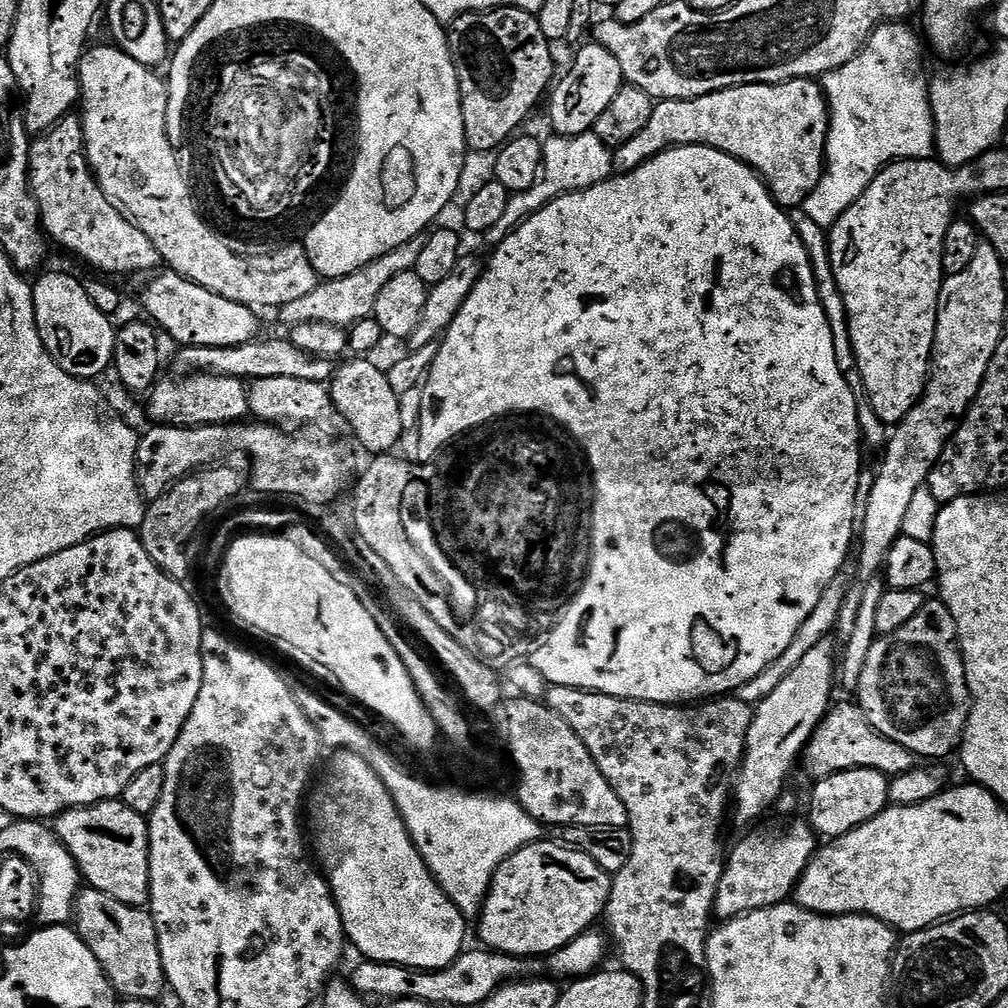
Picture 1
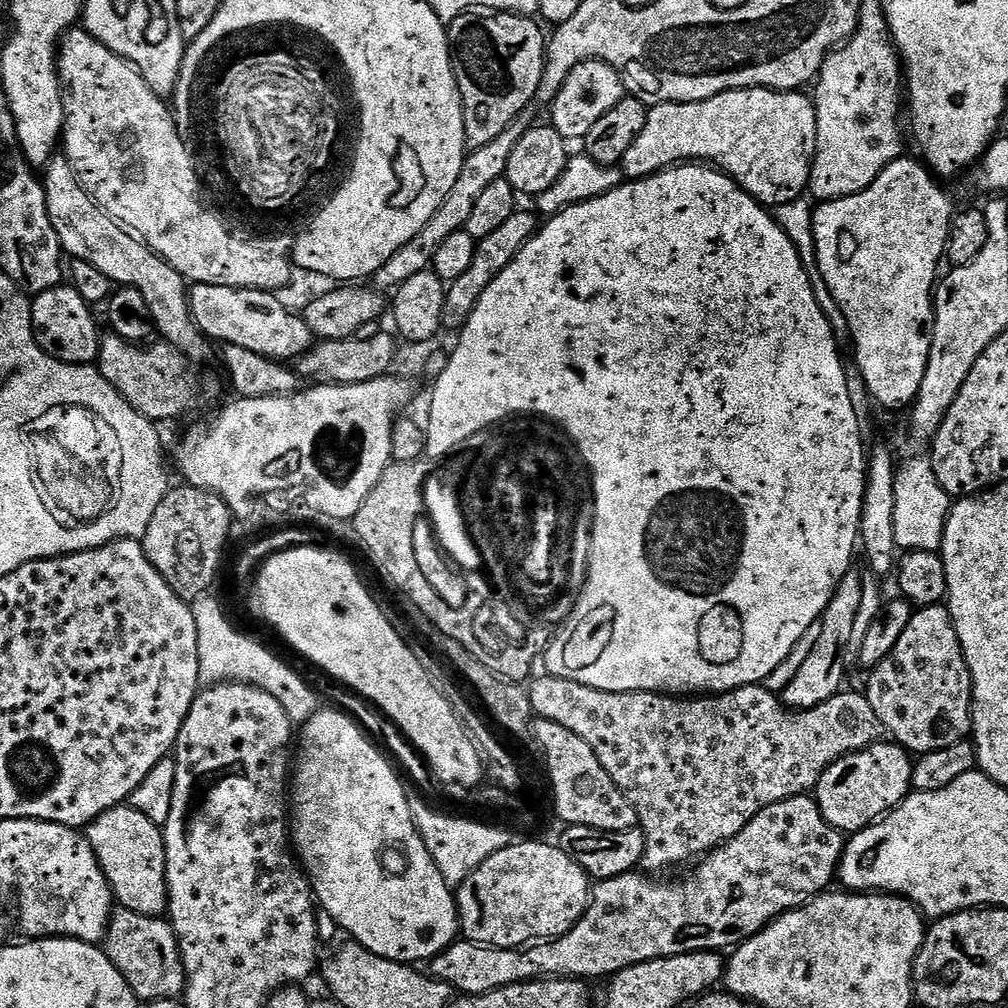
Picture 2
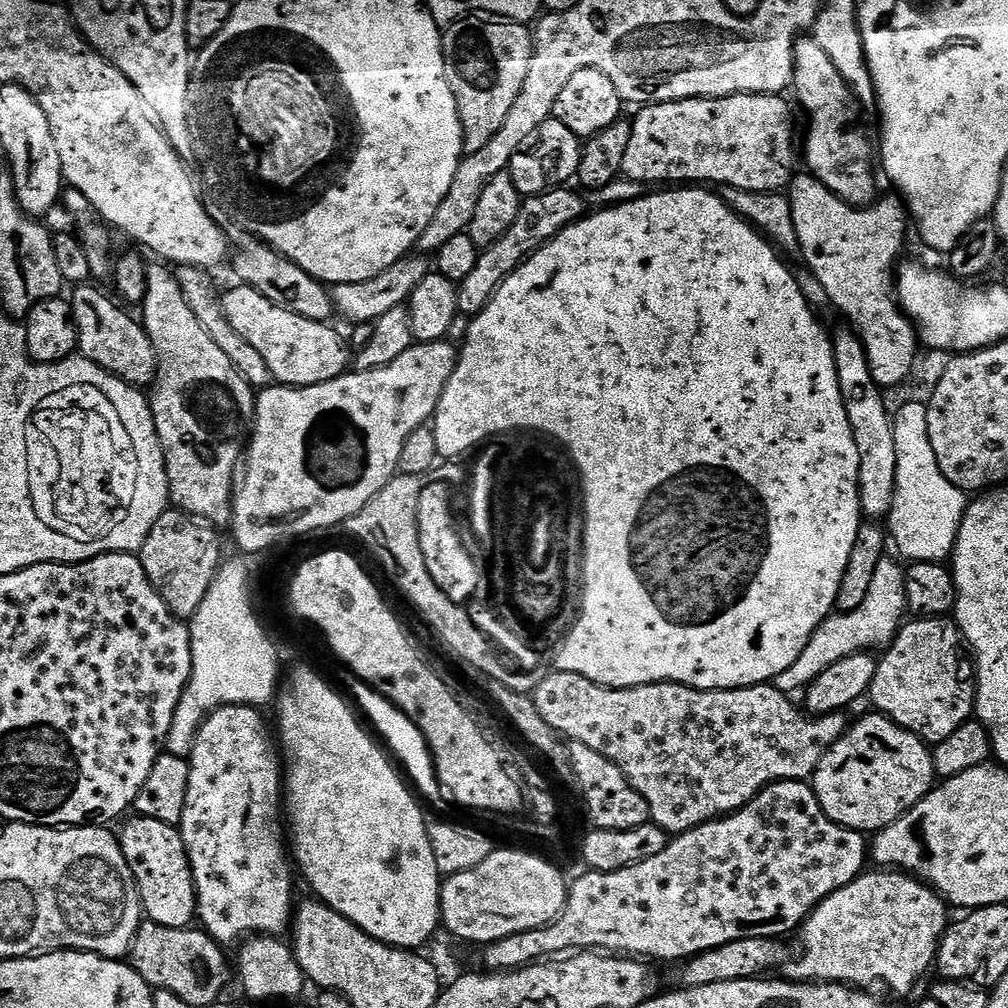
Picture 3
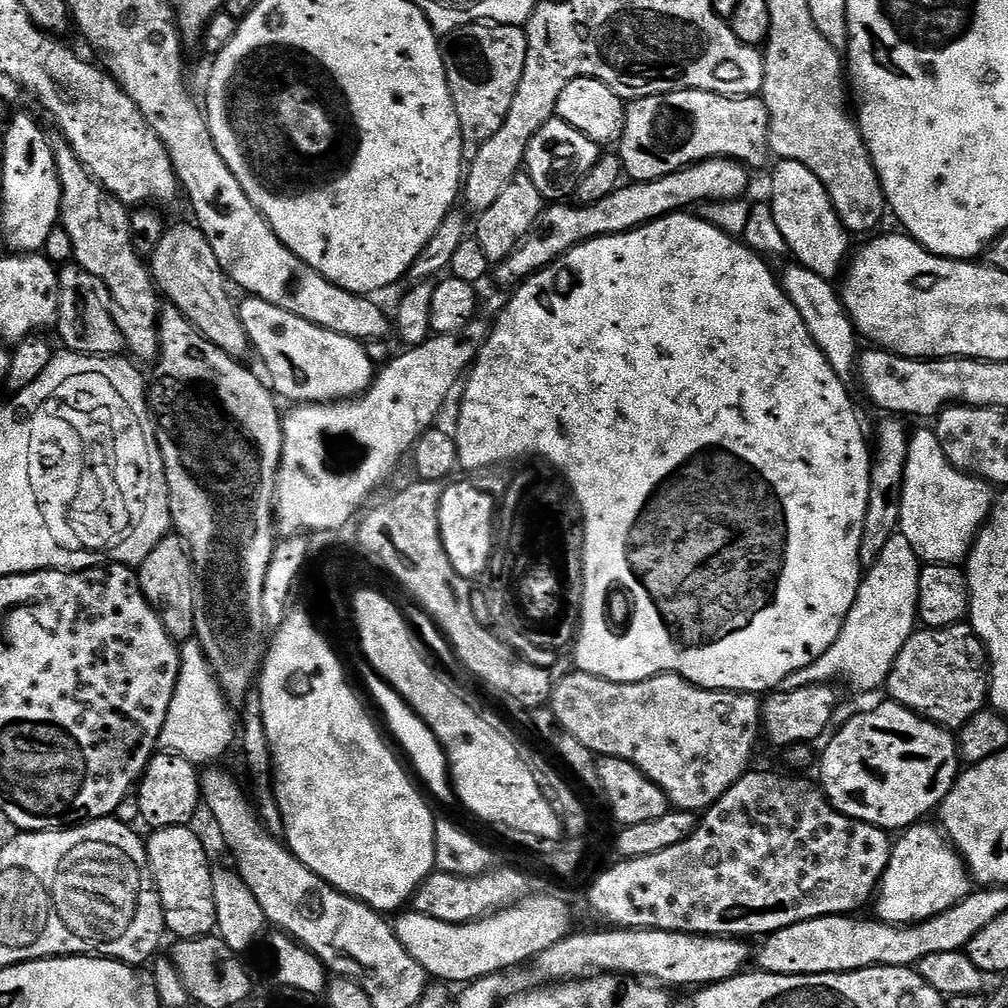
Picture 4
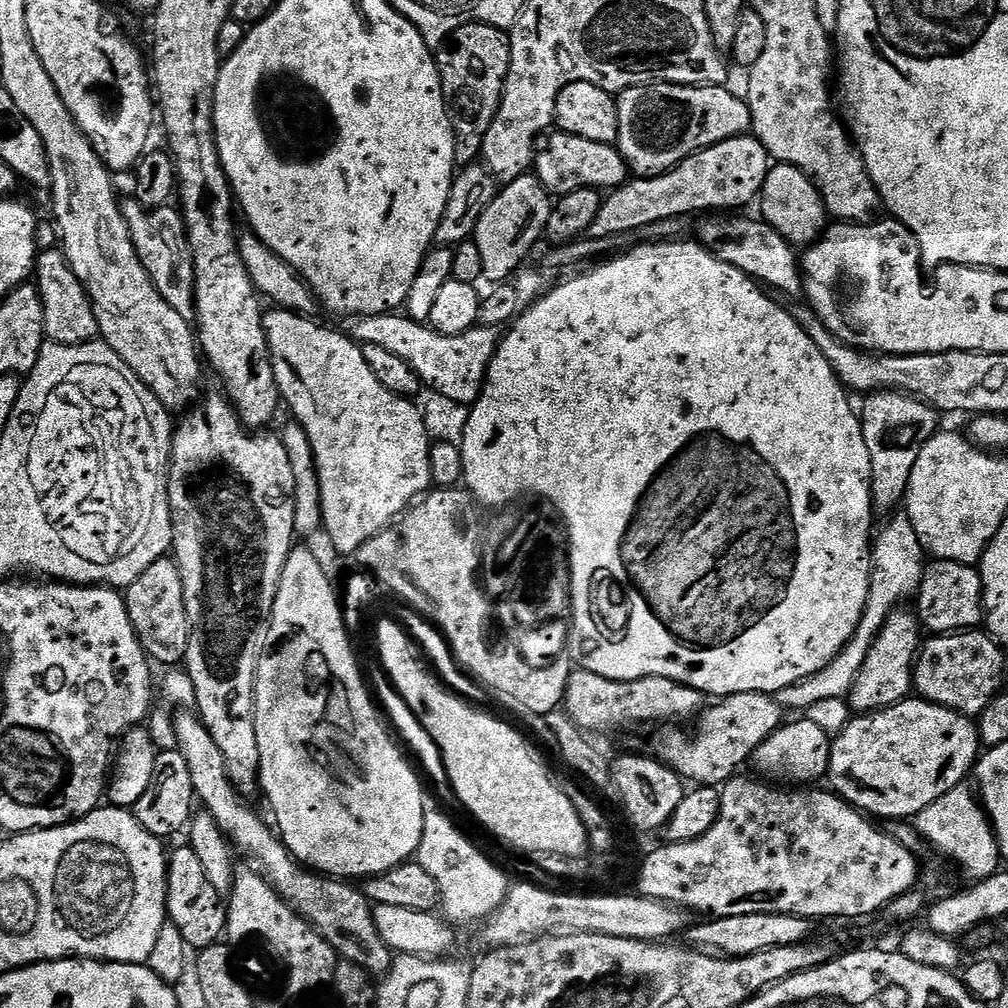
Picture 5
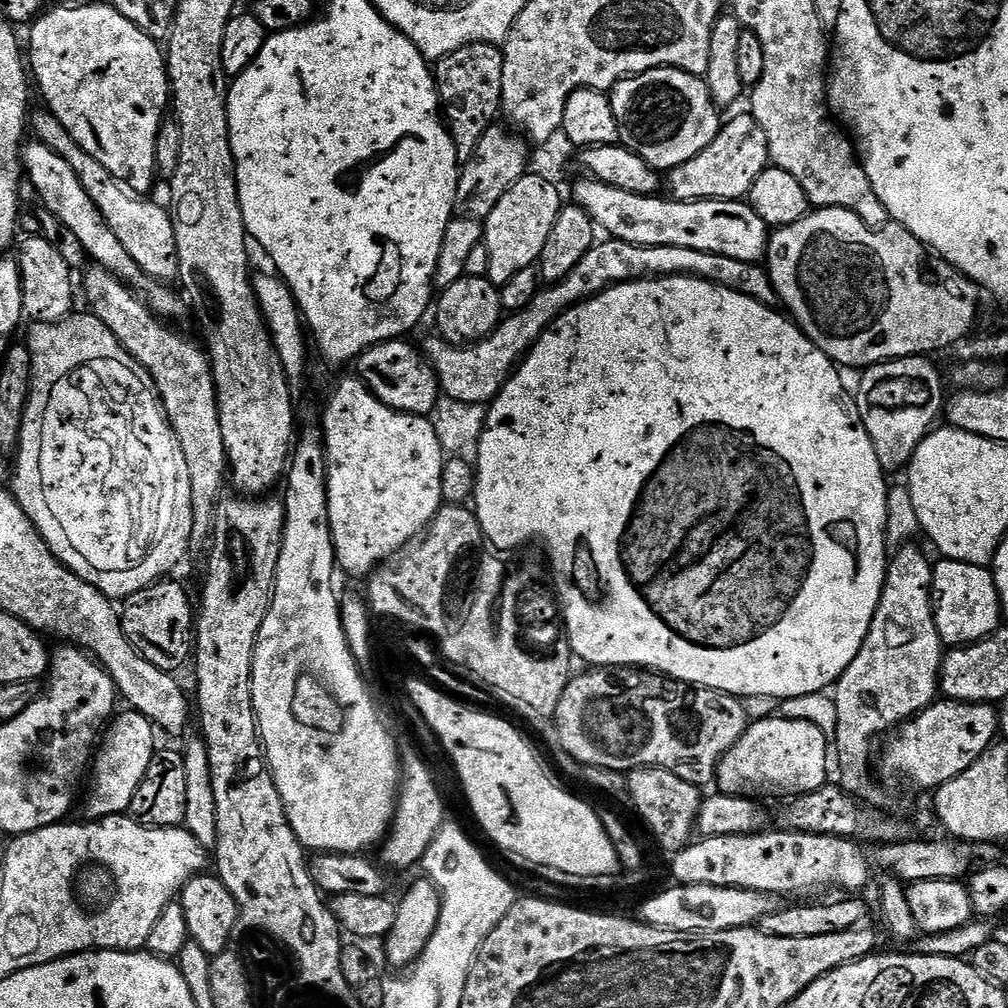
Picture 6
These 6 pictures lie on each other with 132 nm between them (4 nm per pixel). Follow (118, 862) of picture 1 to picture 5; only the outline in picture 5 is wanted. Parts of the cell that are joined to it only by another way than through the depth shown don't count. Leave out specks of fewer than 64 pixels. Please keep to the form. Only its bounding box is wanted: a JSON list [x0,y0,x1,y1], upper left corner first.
[168,846,228,949]

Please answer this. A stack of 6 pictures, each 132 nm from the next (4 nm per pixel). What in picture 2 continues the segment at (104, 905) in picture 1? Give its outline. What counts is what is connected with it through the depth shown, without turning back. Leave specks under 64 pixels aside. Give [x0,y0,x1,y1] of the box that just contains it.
[102,908,186,1002]

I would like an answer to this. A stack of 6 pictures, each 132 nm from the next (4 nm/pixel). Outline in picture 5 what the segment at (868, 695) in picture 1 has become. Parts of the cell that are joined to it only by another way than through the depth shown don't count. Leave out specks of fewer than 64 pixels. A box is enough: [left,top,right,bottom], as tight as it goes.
[912,630,1005,717]

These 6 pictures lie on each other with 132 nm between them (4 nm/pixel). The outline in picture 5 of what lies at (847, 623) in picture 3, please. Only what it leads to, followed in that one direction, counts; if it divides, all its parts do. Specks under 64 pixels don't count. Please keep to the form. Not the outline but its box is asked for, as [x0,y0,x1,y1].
[774,514,926,714]

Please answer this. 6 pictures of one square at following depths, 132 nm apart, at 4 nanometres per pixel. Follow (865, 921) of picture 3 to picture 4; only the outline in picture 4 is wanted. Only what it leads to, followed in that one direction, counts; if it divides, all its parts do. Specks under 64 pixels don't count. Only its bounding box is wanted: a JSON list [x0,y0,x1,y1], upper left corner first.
[874,822,974,924]

